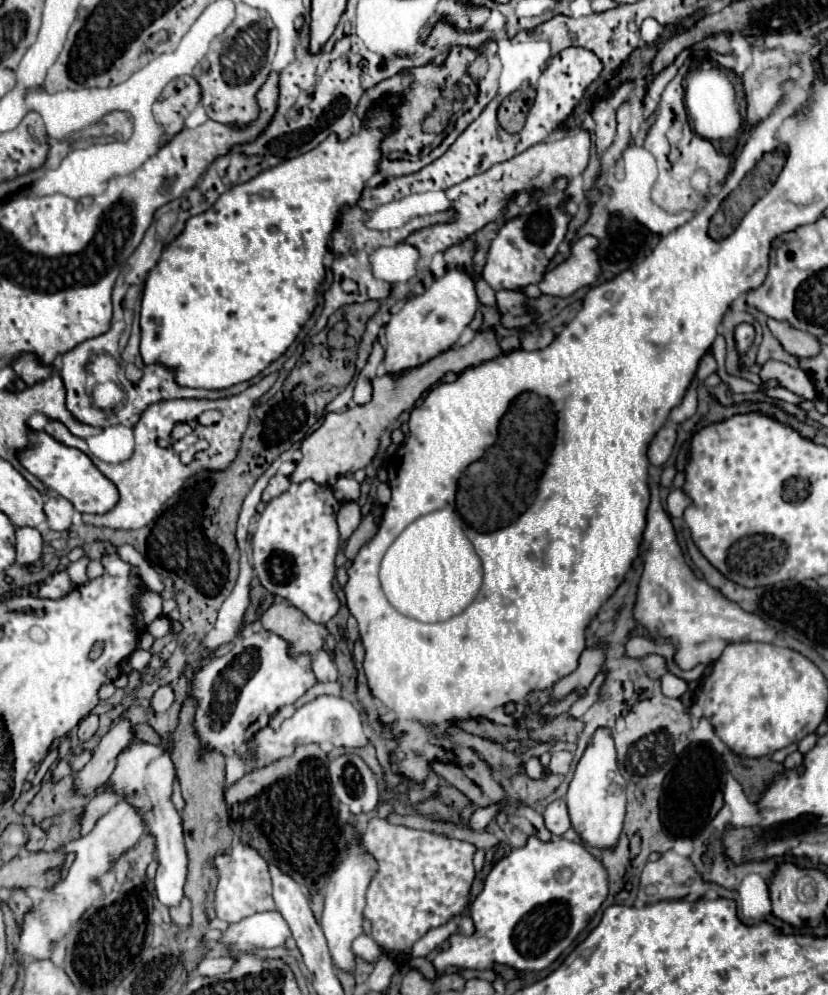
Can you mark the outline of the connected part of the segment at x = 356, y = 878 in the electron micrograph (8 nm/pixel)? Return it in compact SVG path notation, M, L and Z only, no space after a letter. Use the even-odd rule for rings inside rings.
M355 844L345 852L343 862L331 874L329 884L325 888L325 908L323 908L323 914L321 914L321 930L327 938L329 952L331 952L331 958L333 958L333 966L339 968L339 970L345 970L347 974L355 972L355 958L357 956L353 954L351 944L357 936L363 934L365 892L367 892L367 886L369 886L369 880L371 880L375 868L377 868L375 860Z

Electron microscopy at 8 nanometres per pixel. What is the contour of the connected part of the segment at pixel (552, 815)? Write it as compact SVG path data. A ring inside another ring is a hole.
M555 800L551 802L545 812L543 812L543 818L545 818L545 826L551 830L551 834L555 836L563 836L569 828L571 828L571 820L569 820L569 814L567 814L567 806L563 800Z

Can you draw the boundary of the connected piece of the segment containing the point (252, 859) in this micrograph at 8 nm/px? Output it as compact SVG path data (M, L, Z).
M237 842L229 854L215 856L215 866L219 872L219 884L215 892L215 912L219 920L225 920L225 910L233 910L233 922L249 916L249 906L275 906L271 896L271 878L265 860L257 850Z

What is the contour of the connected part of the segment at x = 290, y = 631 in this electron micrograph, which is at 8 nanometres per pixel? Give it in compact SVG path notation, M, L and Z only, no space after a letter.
M277 600L261 616L261 624L265 630L285 638L285 642L289 644L289 654L293 658L301 654L315 654L317 650L321 650L327 636L325 626L311 622L287 600Z

